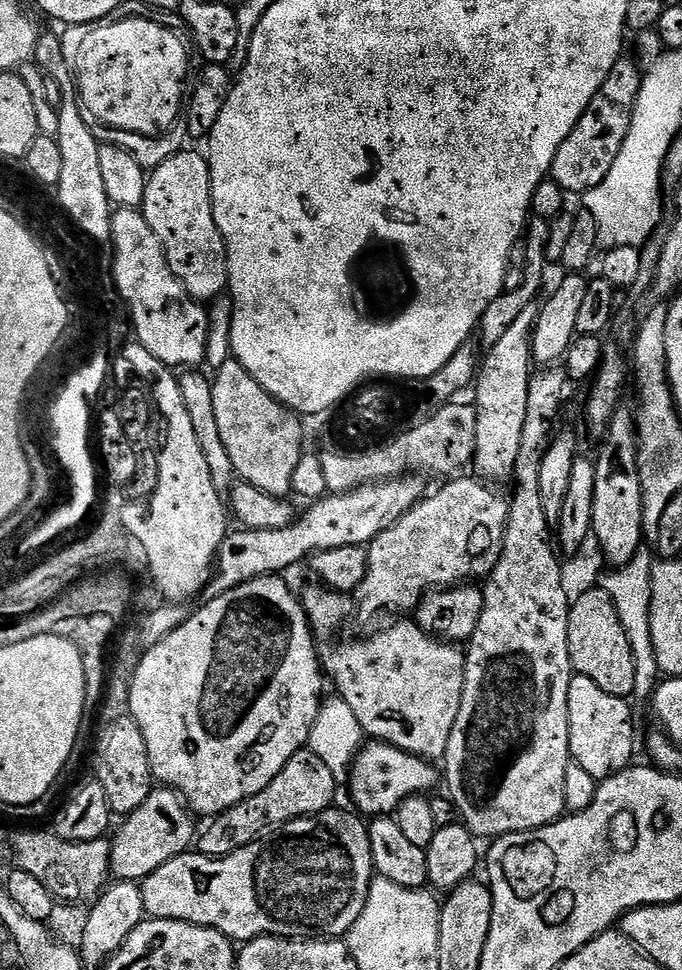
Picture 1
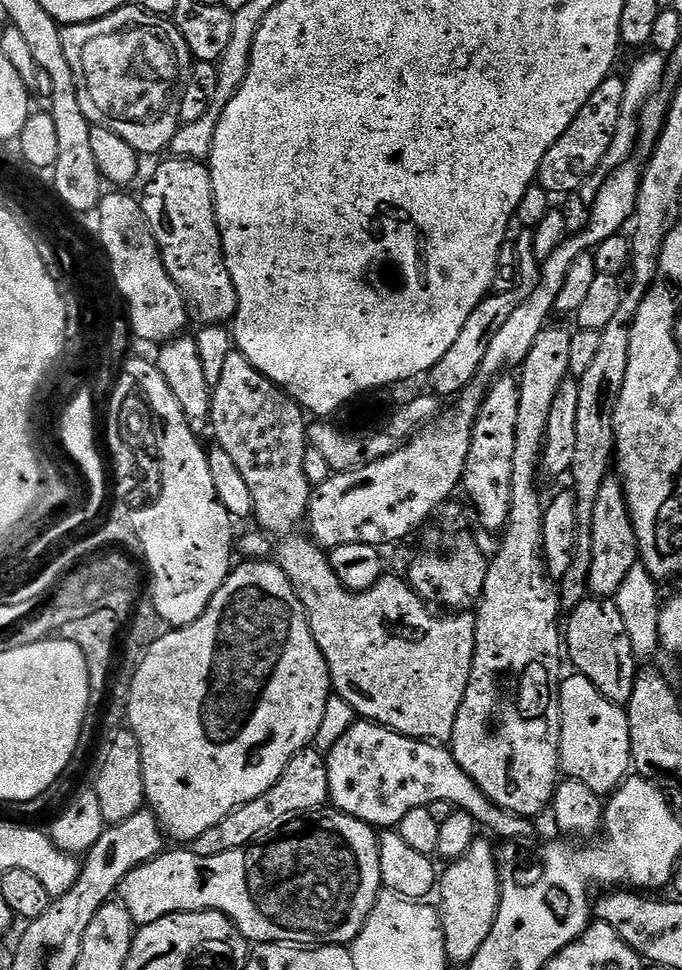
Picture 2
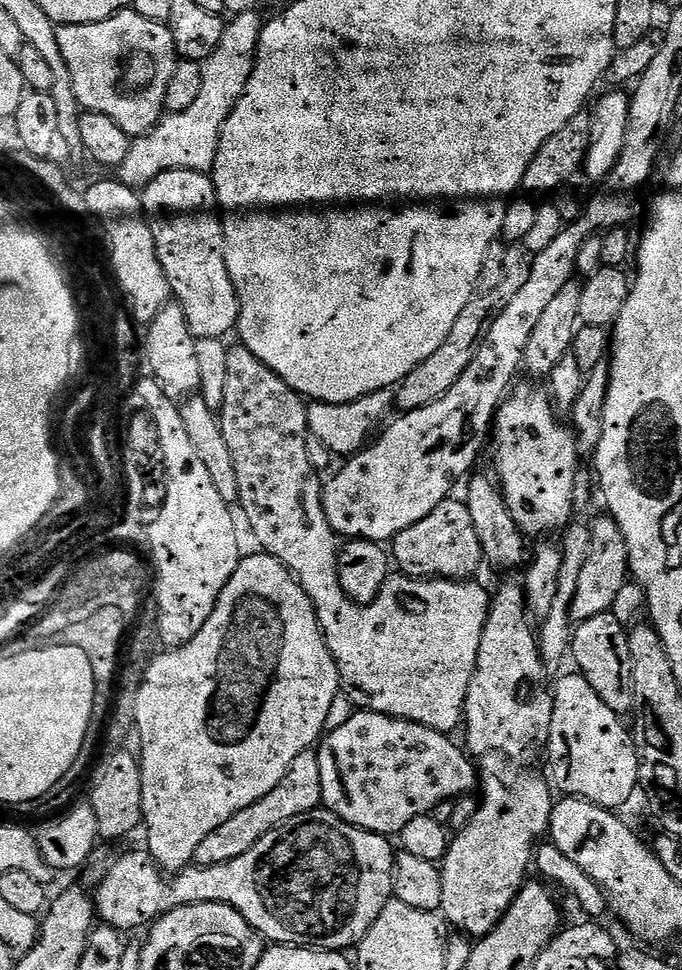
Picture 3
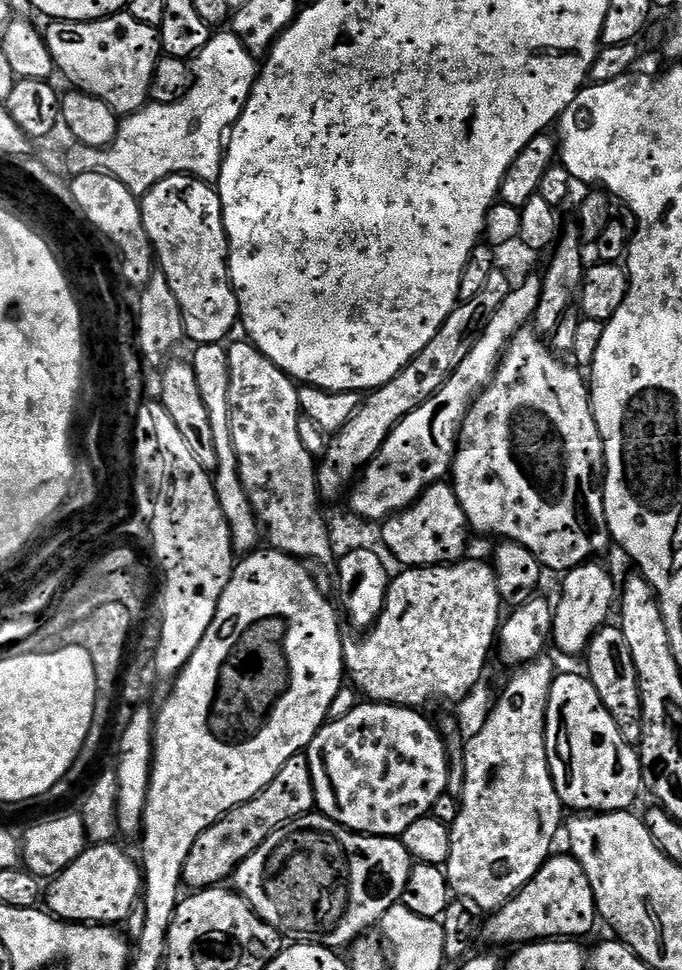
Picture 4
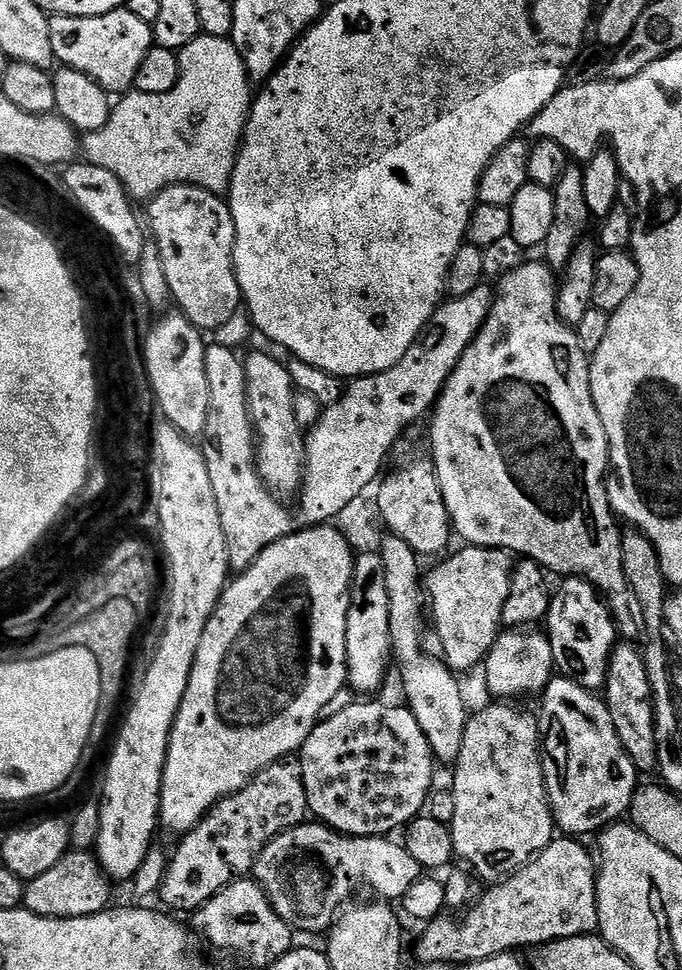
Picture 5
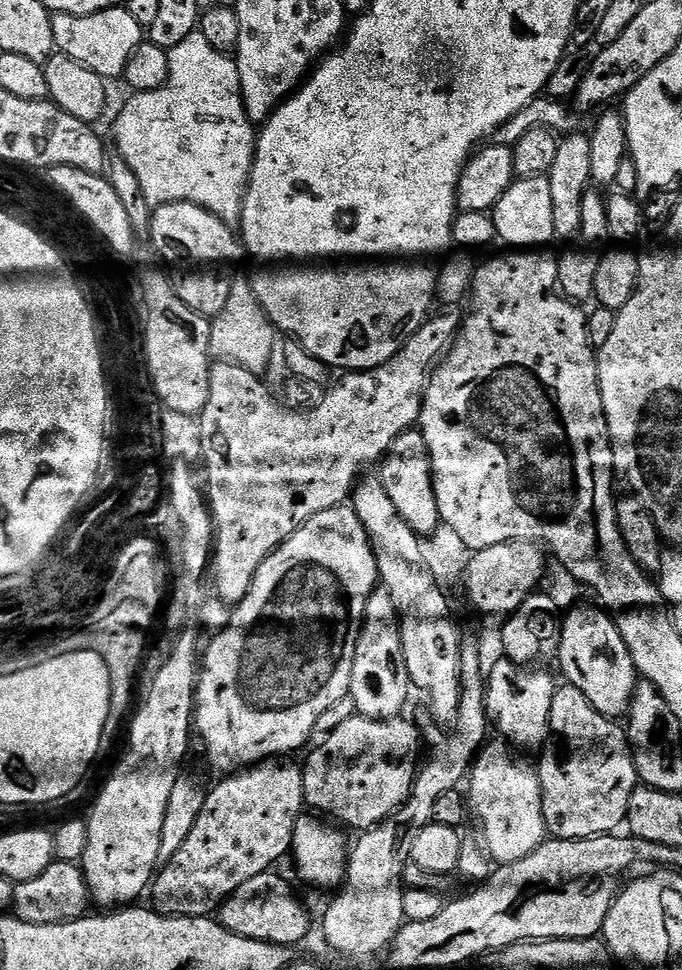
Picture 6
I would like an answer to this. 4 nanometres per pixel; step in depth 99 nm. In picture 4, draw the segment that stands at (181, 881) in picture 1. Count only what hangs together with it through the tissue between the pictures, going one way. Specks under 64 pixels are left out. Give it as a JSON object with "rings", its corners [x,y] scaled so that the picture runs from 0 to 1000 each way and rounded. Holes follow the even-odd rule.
{"rings":[[[453,839],[427,845],[422,849],[412,849],[402,856],[402,860],[396,860],[396,864],[390,864],[390,868],[384,868],[384,872],[378,872],[378,876],[372,876],[372,880],[367,880],[367,885],[361,885],[361,889],[350,891],[343,900],[343,908],[346,907],[343,915],[383,946],[396,951],[396,955],[402,955],[418,966],[433,967],[435,970],[453,973],[469,973],[474,977],[504,979],[541,959],[550,958],[566,942],[566,938],[572,938],[572,934],[591,929],[595,909],[601,905],[606,890],[604,882],[595,876],[591,865],[578,862],[532,862],[528,858],[516,858],[499,849],[491,849],[481,841]],[[166,868],[163,870],[138,870],[129,873],[125,873],[120,880],[114,880],[114,885],[109,885],[109,889],[103,889],[103,893],[97,893],[97,897],[91,897],[84,901],[84,903],[75,904],[72,913],[67,915],[67,936],[69,939],[75,940],[84,948],[97,948],[109,953],[151,953],[154,955],[176,955],[183,952],[188,943],[191,942],[196,933],[202,931],[208,924],[208,916],[211,913],[211,905],[208,902],[208,895],[204,890],[199,891],[174,874],[174,869]]]}

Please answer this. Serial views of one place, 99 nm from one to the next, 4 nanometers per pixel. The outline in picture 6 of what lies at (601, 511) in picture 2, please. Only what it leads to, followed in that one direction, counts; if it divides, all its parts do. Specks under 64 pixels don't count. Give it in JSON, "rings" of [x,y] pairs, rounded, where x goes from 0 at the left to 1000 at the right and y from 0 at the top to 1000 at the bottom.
{"rings":[[[872,626],[839,627],[828,635],[826,632],[818,643],[821,665],[812,680],[821,684],[820,696],[827,696],[837,708],[853,711],[859,724],[865,724],[877,736],[908,743],[919,739],[924,732],[935,694],[918,662],[912,662],[902,638],[884,626]]]}

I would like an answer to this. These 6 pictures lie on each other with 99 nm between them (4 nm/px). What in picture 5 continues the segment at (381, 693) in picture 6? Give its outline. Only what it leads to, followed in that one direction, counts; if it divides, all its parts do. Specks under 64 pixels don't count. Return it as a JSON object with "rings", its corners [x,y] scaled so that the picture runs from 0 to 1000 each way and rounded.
{"rings":[[[556,568],[531,570],[519,576],[513,629],[507,633],[509,708],[518,714],[551,713],[569,697],[569,684],[576,684],[572,656],[572,624],[566,608],[566,589]]]}

